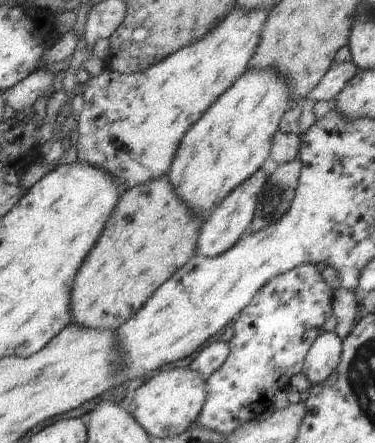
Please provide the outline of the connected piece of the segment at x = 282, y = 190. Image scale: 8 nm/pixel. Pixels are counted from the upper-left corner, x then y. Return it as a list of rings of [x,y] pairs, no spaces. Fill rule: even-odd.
[[[302,157],[292,162],[277,165],[261,188],[253,221],[248,232],[258,232],[278,222],[291,207],[299,181]]]

